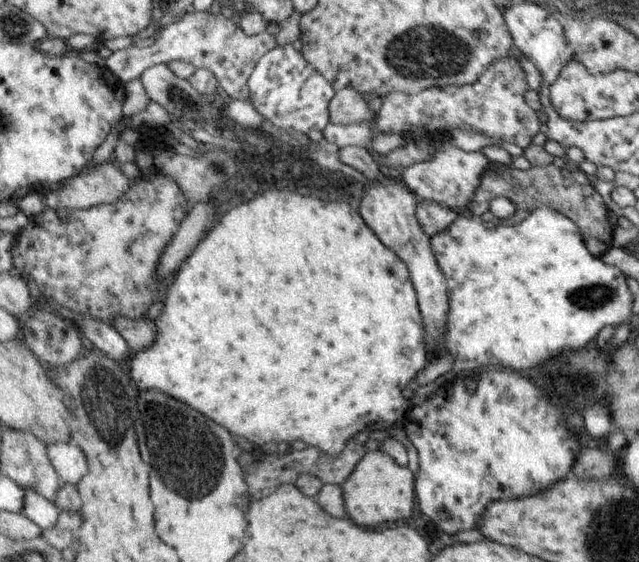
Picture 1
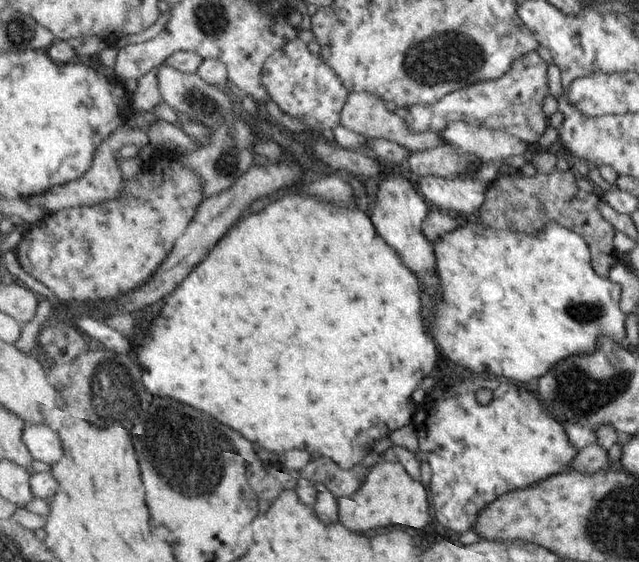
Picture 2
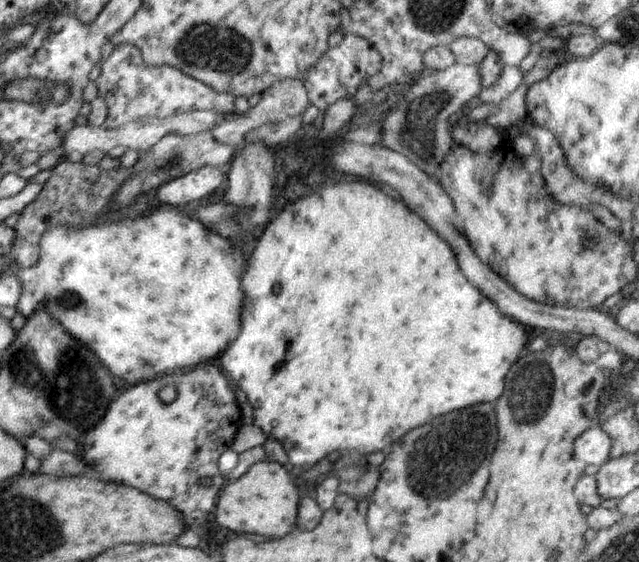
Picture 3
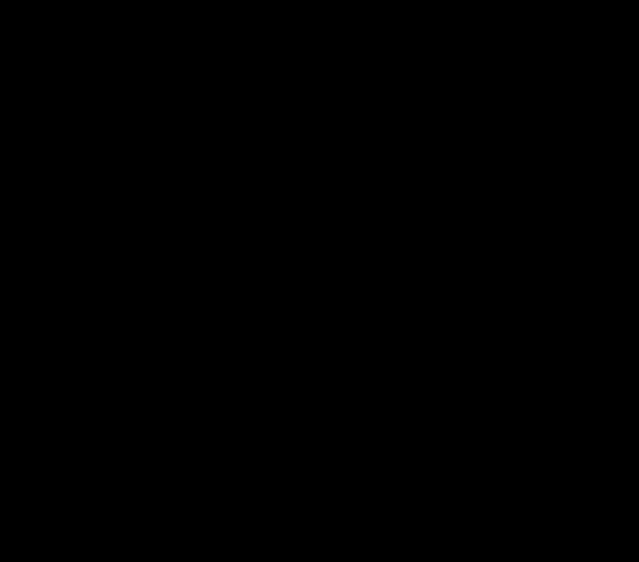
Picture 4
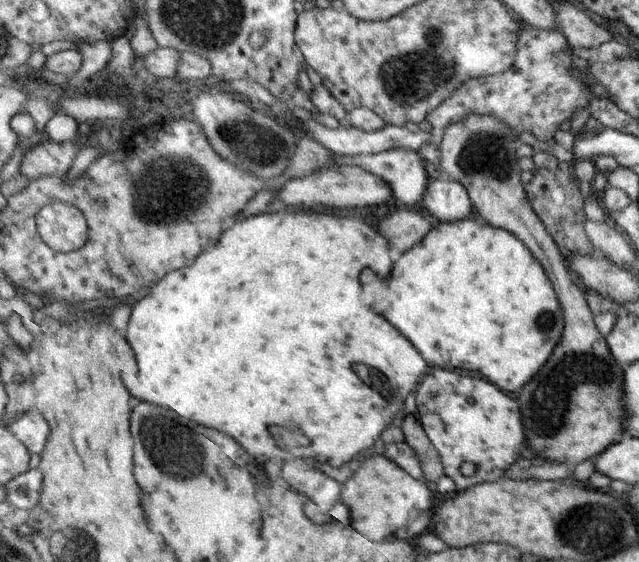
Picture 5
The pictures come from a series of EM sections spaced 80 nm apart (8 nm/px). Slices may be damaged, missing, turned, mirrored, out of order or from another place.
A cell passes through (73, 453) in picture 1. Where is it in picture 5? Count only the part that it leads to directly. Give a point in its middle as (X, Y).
(29, 427)

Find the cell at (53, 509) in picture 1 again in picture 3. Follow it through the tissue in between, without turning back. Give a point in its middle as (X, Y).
(620, 475)

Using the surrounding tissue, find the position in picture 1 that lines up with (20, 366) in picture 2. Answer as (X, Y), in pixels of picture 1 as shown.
(9, 363)

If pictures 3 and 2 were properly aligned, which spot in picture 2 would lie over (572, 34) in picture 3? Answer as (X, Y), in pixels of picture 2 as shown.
(78, 45)

